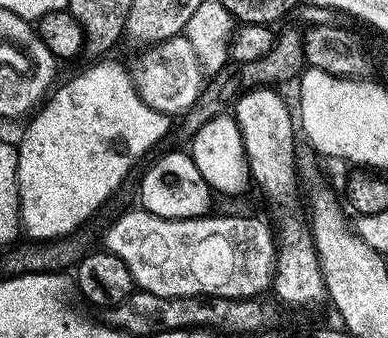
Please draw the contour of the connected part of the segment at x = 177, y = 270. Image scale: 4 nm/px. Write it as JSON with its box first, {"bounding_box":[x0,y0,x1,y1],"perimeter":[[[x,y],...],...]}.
{"bounding_box":[104,209,278,300],"perimeter":[[[136,209],[109,229],[104,245],[130,271],[144,293],[163,298],[254,300],[274,284],[278,242],[274,230],[253,217],[165,219]]]}

